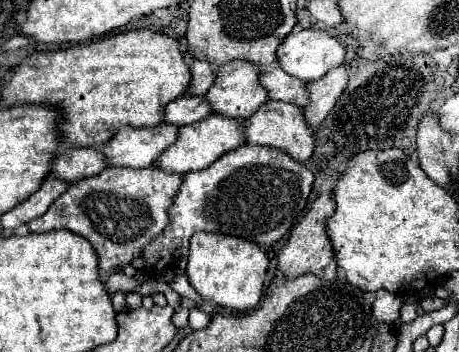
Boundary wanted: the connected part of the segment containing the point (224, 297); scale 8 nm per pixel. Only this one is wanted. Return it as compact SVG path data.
M197 232L191 238L185 272L187 272L189 284L201 296L201 300L215 302L217 306L223 306L235 312L247 312L247 310L253 310L261 300L267 266L269 266L269 258L263 252L263 248L249 240Z

